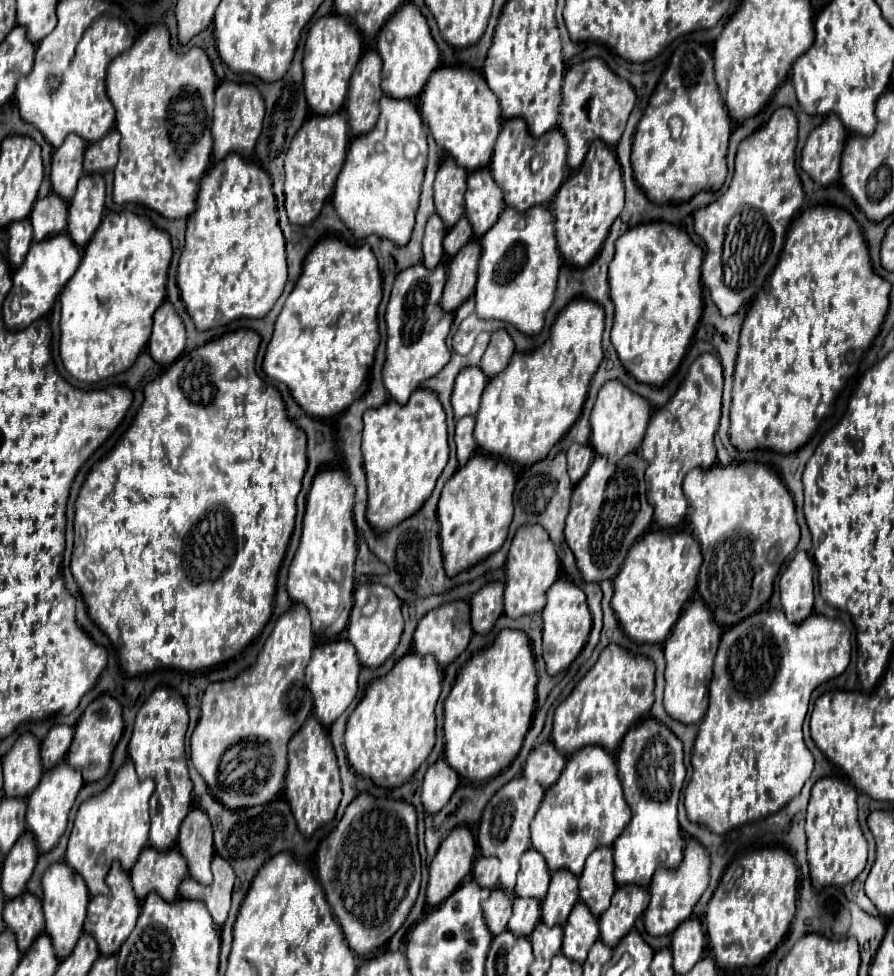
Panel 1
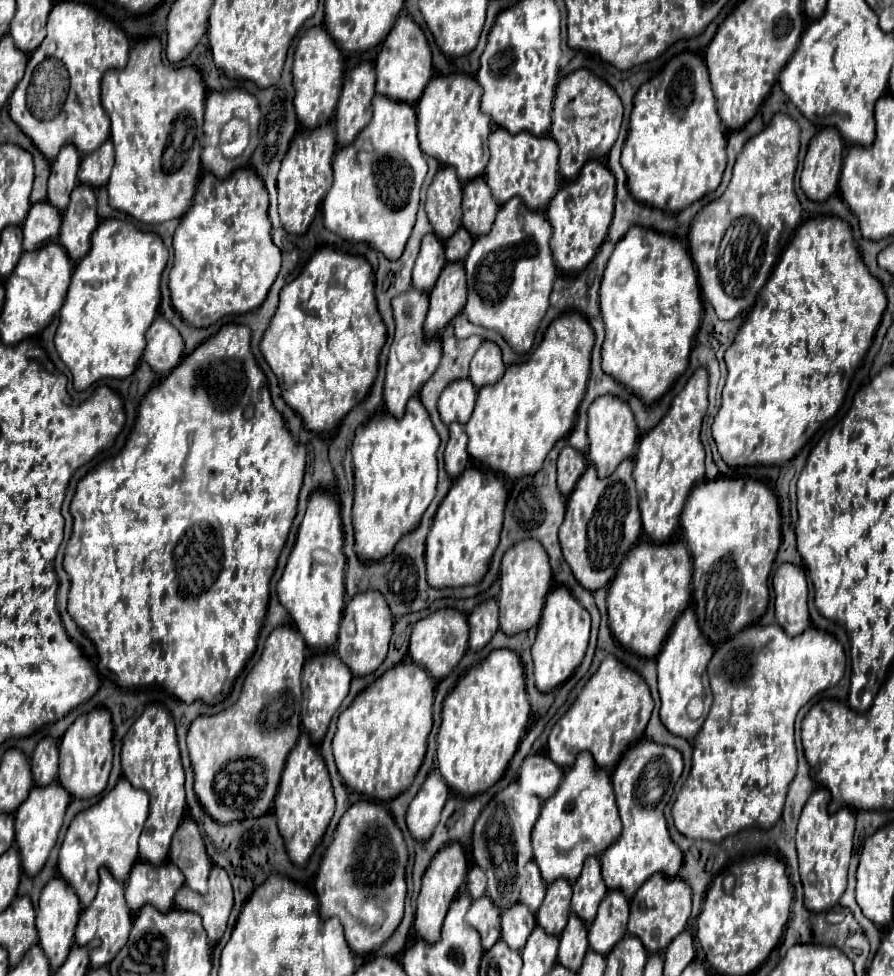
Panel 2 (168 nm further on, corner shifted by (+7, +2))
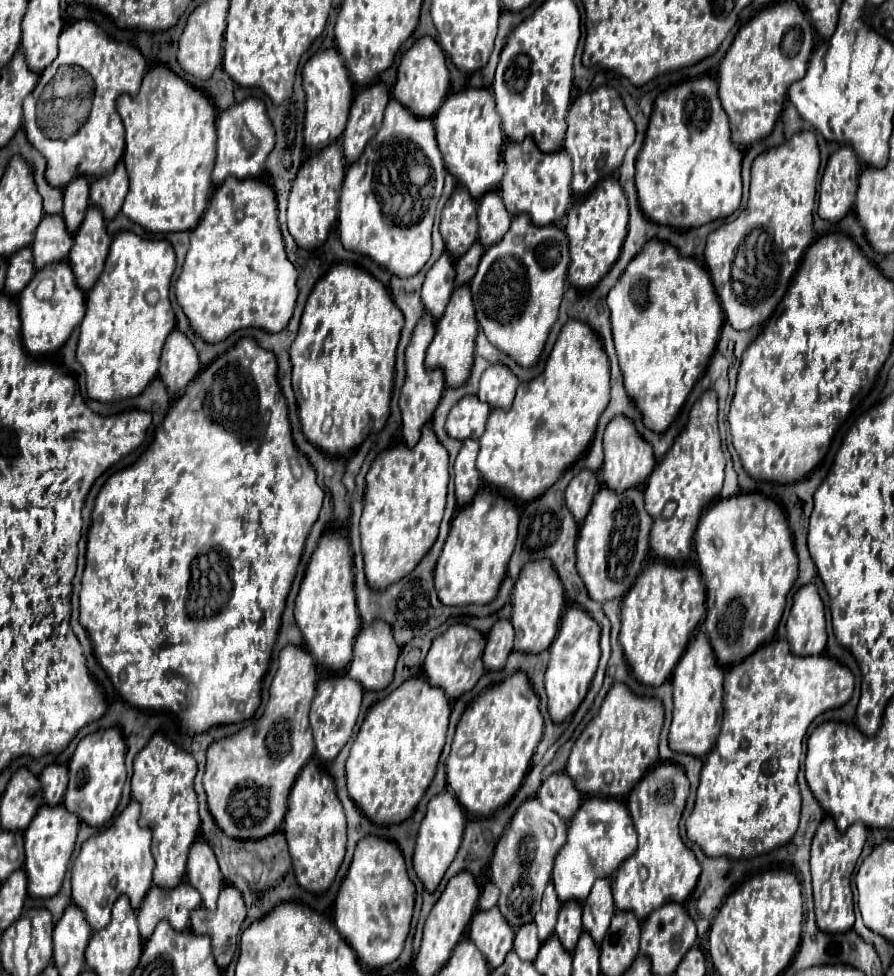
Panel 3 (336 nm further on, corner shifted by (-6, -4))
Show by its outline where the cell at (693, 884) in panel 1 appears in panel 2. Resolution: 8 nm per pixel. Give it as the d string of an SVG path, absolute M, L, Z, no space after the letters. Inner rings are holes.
M663 874L651 876L631 898L631 916L629 916L629 934L637 936L649 954L661 954L669 942L685 930L685 924L691 914L691 890L679 878L665 878Z

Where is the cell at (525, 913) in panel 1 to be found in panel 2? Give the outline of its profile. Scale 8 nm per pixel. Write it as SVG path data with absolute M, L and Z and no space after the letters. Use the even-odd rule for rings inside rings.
M515 904L501 916L501 938L509 944L511 950L521 950L535 928L535 916L523 904Z

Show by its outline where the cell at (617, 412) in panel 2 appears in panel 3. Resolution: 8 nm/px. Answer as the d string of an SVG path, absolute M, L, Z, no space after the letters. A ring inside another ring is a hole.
M616 416L610 420L604 432L604 464L602 464L602 482L620 492L628 486L640 486L648 480L648 474L652 472L656 464L652 446L638 434L634 422L626 416Z

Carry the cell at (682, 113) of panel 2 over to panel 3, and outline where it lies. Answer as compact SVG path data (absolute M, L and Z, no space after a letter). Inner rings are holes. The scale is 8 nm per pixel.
M710 76L690 78L656 98L654 112L646 130L646 140L636 160L638 202L646 218L672 228L698 228L718 218L728 218L740 206L742 152L734 146L728 116L718 100L718 84Z

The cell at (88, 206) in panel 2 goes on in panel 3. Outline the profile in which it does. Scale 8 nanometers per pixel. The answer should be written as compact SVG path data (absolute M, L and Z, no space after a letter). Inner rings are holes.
M90 206L84 222L74 234L74 246L70 250L68 262L74 270L76 284L82 290L90 290L104 270L104 260L108 256L110 236L106 232L106 222L96 206Z

